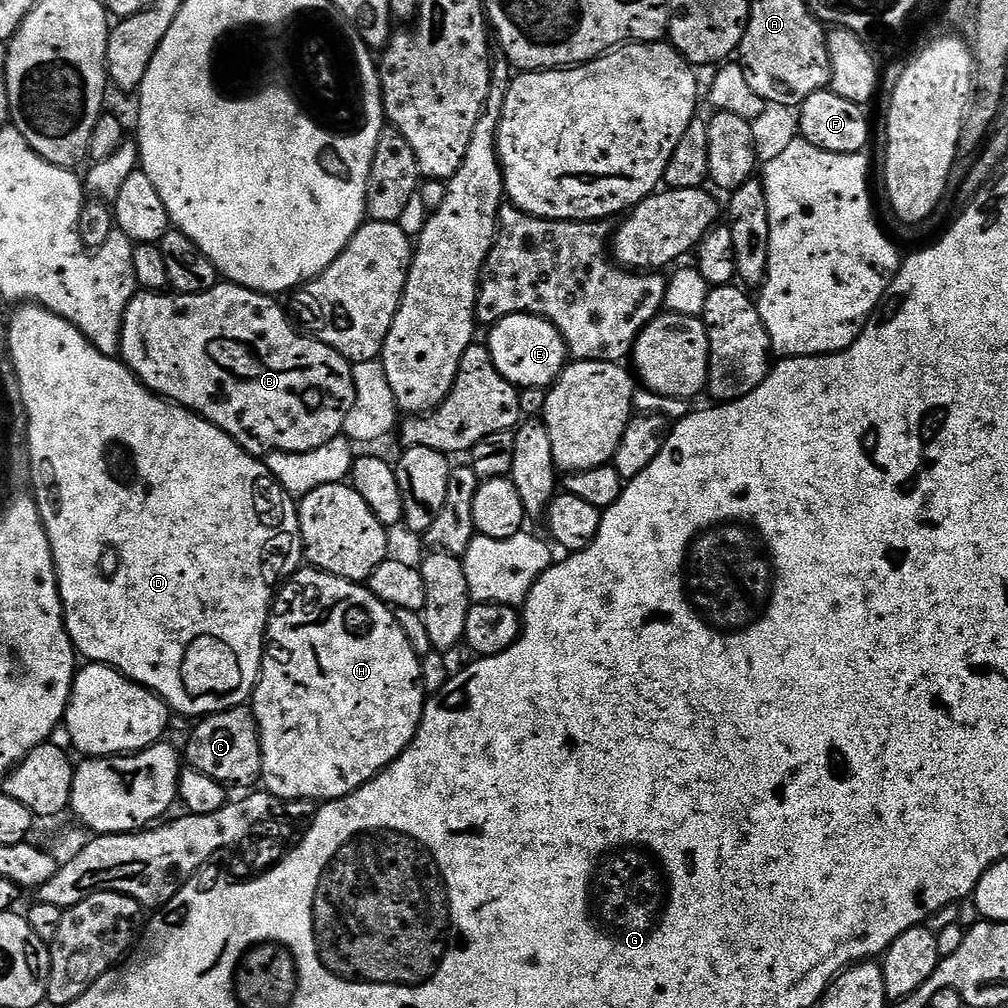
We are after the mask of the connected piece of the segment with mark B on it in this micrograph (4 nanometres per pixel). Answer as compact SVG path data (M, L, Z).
M231 282L217 283L216 287L211 288L209 292L193 296L168 295L144 290L133 296L130 306L126 306L120 335L120 356L141 384L155 392L157 396L171 400L173 404L181 404L184 408L189 408L190 411L201 416L203 420L209 420L230 438L234 438L234 442L243 446L251 456L257 458L266 458L271 452L318 450L318 446L326 446L326 442L330 442L335 436L343 433L346 414L350 414L350 406L354 406L354 394L356 393L352 364L345 356L338 354L330 345L315 335L303 336L302 333L296 332L295 326L288 321L287 314L272 301L275 299L271 295L255 292L249 288L243 288L241 284Z

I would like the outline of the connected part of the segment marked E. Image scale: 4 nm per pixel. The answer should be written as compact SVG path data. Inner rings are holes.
M514 314L491 325L492 332L486 343L494 360L494 366L517 389L543 388L556 383L569 363L568 347L562 334L543 316Z

